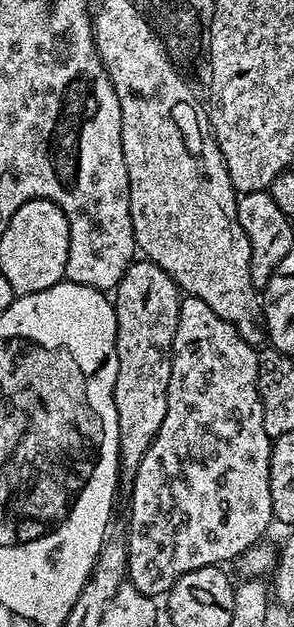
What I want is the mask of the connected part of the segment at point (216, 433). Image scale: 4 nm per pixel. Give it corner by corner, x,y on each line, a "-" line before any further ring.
184,296
179,302
179,318
177,319
177,335
171,344
171,378
169,379
169,395
165,419
161,423
161,431
157,431
157,439
145,451
145,459
137,467
135,481
129,487
131,493
131,530
125,533
127,543
127,577
137,591
155,599
171,592
175,581
181,575
189,575
189,571
197,571
210,565
219,567
222,561
234,562
249,549
255,548
264,540
263,532
273,525
271,516
271,496
269,495
269,459
271,458
271,443
273,438
267,434
263,426
263,408
259,402
259,358
256,346
245,343
241,335
209,303
196,297

